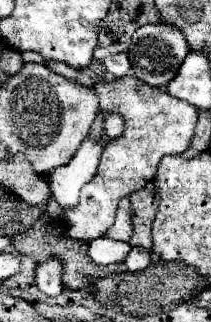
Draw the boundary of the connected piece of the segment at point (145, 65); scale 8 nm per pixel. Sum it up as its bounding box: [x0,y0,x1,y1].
[127,24,191,88]

